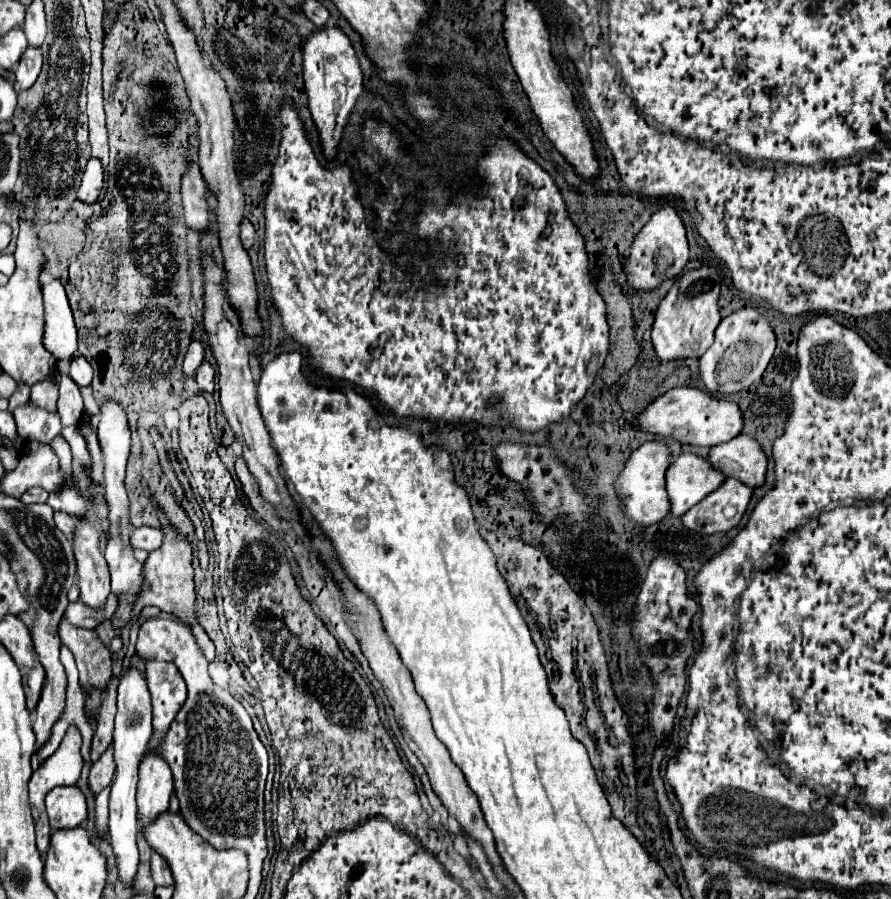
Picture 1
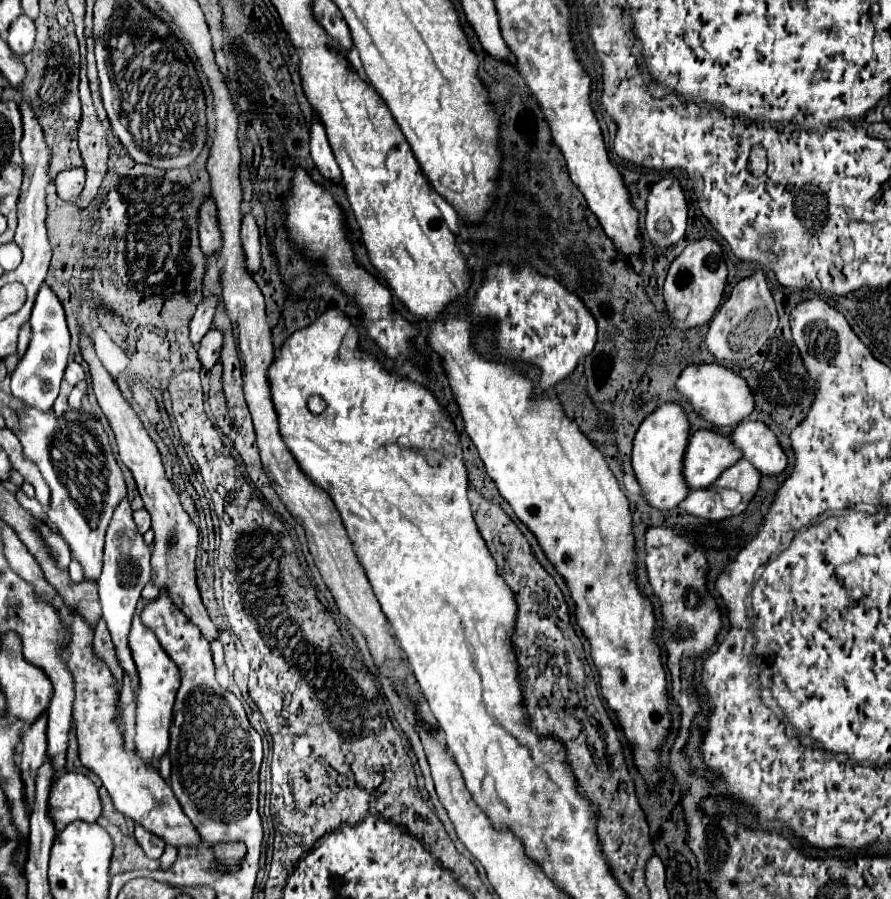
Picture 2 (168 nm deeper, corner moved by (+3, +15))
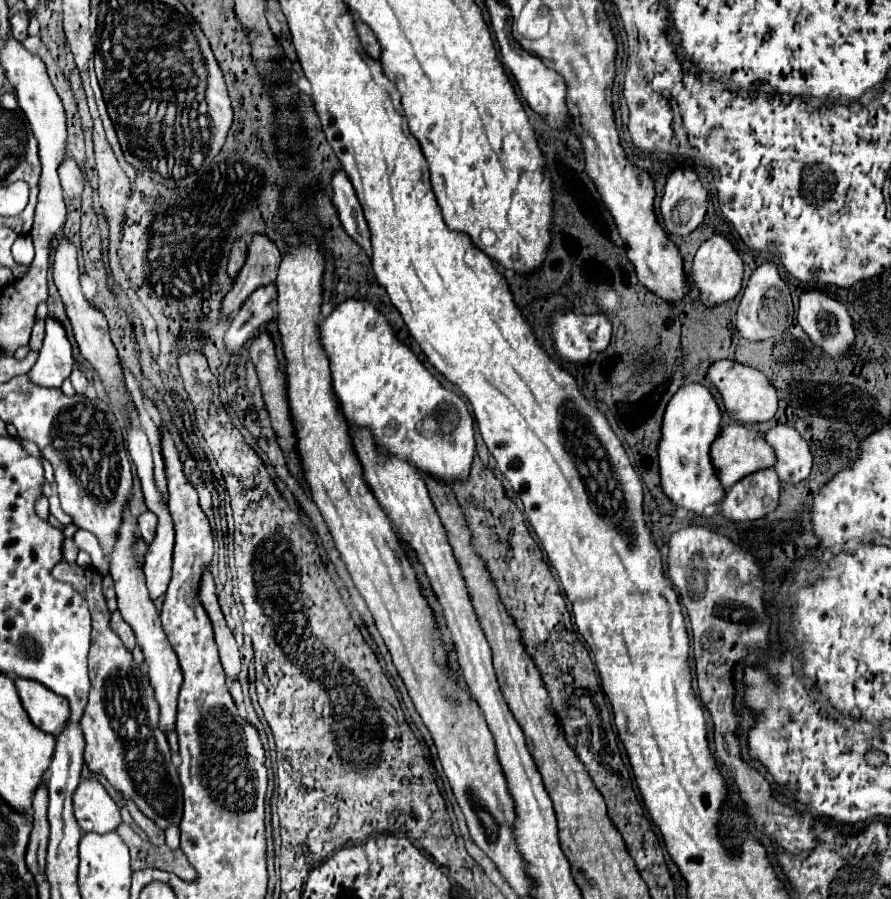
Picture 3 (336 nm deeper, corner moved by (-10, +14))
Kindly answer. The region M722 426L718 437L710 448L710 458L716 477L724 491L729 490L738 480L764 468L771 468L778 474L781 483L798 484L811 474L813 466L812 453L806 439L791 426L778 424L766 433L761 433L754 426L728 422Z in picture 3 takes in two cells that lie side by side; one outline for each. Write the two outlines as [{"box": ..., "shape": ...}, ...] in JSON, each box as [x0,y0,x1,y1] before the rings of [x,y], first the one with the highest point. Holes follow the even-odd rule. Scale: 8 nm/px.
[{"box":[710,422,776,491],"shape":[[[728,422],[730,426],[722,426],[719,430],[718,437],[714,439],[710,448],[710,458],[716,472],[716,477],[722,485],[724,491],[729,490],[738,480],[757,472],[764,468],[774,467],[776,456],[766,440],[763,433],[757,431],[754,426],[741,425]]]},{"box":[764,424,812,484],"shape":[[[778,424],[766,433],[764,440],[774,449],[776,462],[773,469],[781,483],[798,484],[811,474],[812,453],[806,439],[791,426]]]}]

